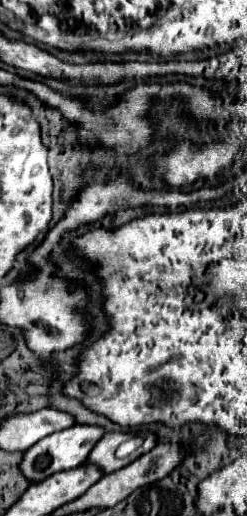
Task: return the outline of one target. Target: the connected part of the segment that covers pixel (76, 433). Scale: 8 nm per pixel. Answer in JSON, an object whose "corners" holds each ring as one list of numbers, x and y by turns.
{"corners":[[73,425,59,433,47,435,43,441,39,441,31,449,27,449,27,453,23,457,23,473,27,473,27,477,31,477,31,481,37,483,37,481,43,481,45,477,49,477,51,473,79,467,79,465,83,465,83,461,87,461,93,445,103,435,105,435,105,429,101,425]]}

